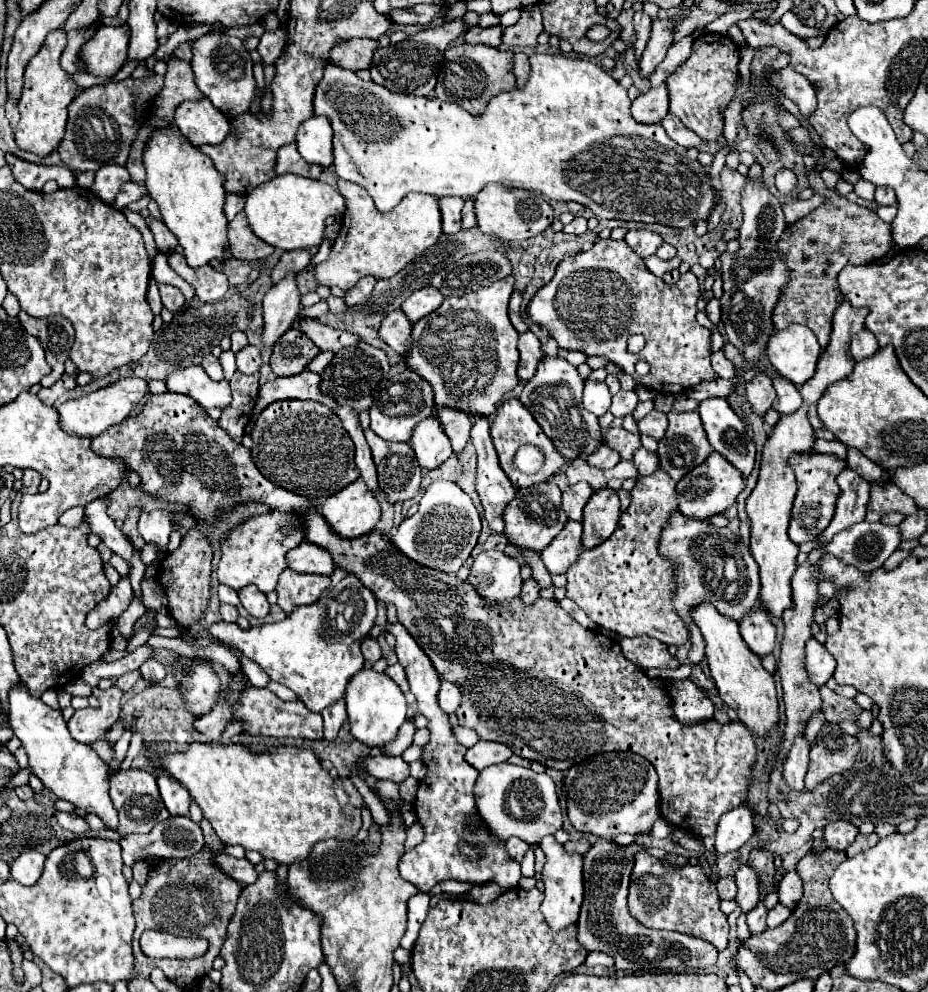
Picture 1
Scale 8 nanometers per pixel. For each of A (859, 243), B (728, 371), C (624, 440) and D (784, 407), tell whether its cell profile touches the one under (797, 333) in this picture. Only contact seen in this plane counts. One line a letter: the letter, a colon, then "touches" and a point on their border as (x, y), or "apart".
A: touches (804, 325)
B: apart
C: apart
D: touches (787, 379)

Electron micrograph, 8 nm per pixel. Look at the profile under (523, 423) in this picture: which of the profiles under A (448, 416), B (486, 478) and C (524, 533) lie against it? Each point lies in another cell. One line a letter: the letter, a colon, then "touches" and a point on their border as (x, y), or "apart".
A: apart
B: touches (497, 455)
C: touches (532, 485)

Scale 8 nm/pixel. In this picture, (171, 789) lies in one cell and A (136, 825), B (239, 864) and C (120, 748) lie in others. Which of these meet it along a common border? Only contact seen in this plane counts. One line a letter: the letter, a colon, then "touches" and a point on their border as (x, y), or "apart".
A: touches (161, 797)
B: apart
C: apart

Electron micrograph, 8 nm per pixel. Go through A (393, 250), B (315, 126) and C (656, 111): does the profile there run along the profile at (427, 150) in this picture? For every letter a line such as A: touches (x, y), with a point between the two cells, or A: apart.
A: touches (374, 202)
B: touches (332, 134)
C: touches (640, 121)

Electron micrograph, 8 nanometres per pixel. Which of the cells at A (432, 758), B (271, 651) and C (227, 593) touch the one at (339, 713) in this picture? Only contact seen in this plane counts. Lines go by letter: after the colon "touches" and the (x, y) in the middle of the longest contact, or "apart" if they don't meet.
A: apart
B: touches (332, 704)
C: apart

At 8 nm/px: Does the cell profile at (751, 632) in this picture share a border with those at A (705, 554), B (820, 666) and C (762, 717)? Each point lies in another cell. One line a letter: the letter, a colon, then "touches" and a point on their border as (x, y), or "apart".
A: touches (748, 614)
B: apart
C: touches (746, 642)

